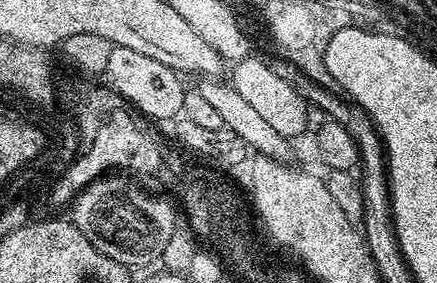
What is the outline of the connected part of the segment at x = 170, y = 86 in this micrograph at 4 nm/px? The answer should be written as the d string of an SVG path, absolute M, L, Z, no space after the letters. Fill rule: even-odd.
M114 46L109 54L109 63L105 79L128 104L141 114L154 121L161 119L174 120L183 110L185 101L185 79L178 71L169 69L169 65L161 65L154 57L145 57L145 53L137 53L137 49Z

